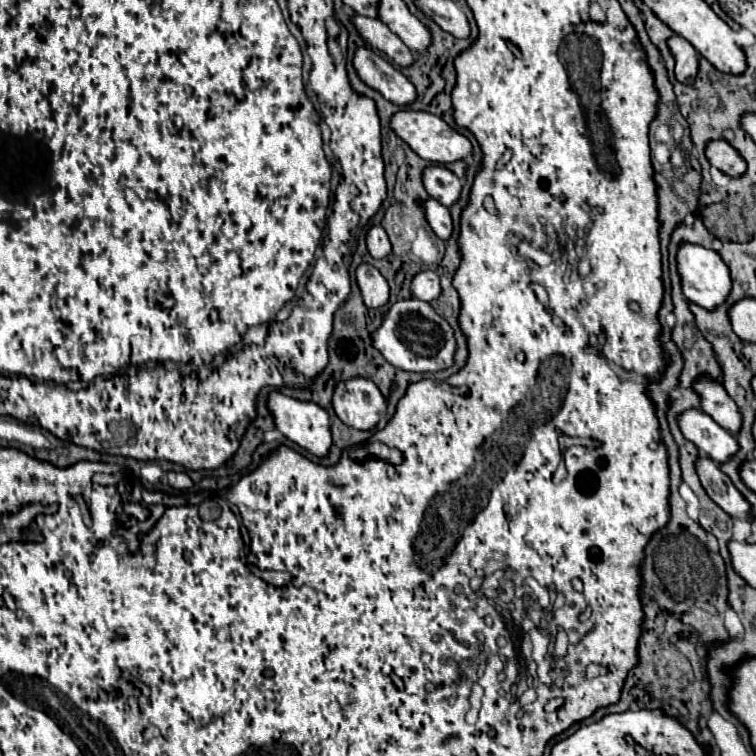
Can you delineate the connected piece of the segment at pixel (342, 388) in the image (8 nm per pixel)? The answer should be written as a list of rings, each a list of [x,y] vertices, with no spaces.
[[[353,378],[337,384],[333,408],[347,426],[357,430],[373,430],[387,412],[387,400],[373,380]]]

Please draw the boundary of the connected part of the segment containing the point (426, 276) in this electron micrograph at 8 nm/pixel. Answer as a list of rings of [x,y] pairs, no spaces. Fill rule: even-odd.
[[[425,270],[417,274],[411,282],[411,292],[417,300],[425,300],[425,302],[437,300],[437,296],[441,296],[441,284],[439,284],[437,272]]]

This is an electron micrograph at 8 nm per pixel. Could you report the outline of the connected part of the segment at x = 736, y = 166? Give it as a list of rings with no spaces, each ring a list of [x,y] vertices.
[[[713,140],[707,144],[707,158],[709,162],[719,168],[721,172],[737,178],[747,172],[747,162],[741,158],[741,154],[725,140]]]

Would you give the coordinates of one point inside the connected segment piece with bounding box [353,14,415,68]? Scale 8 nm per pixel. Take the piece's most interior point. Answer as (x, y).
(374, 31)

